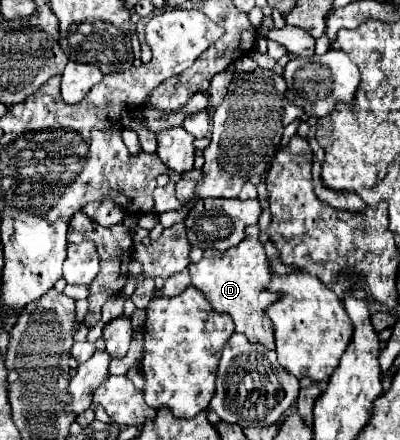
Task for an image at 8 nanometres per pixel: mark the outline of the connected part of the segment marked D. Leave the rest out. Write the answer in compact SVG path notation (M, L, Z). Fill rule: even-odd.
M245 238L241 244L231 248L229 252L217 252L213 248L205 250L203 258L197 264L189 266L191 282L197 290L203 292L207 302L215 312L225 312L235 322L235 332L241 332L249 338L249 342L261 342L269 350L275 348L273 338L273 322L265 316L265 308L269 302L269 292L265 284L271 280L271 268L267 264L267 256L263 244L259 240Z

